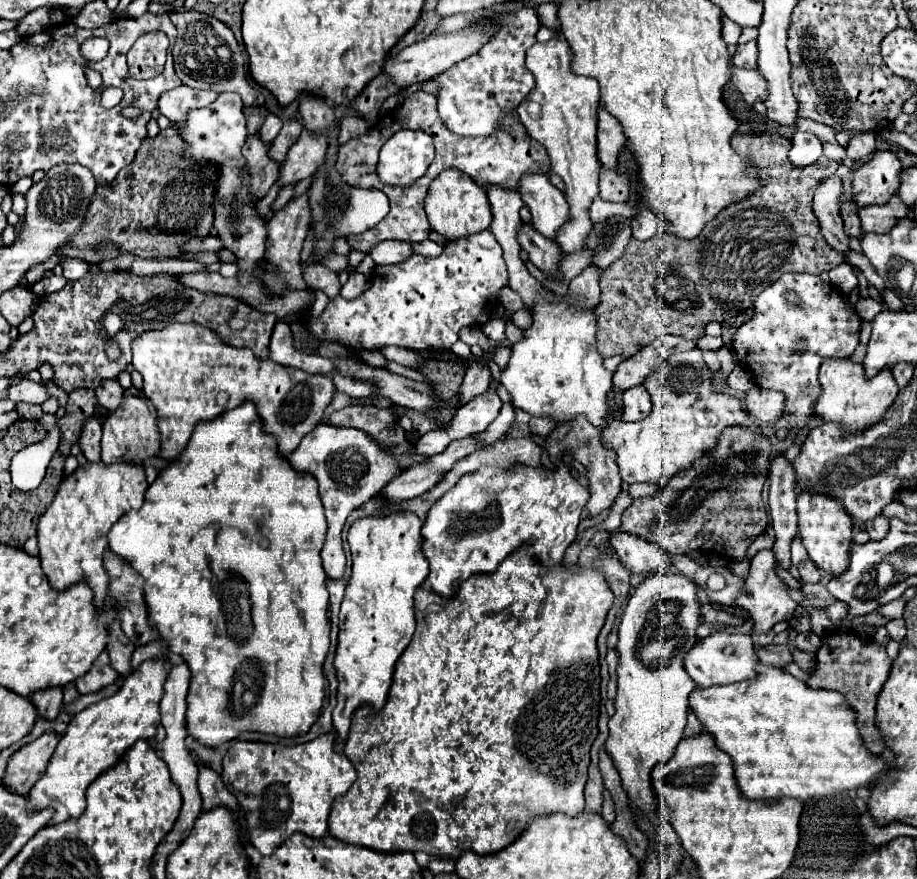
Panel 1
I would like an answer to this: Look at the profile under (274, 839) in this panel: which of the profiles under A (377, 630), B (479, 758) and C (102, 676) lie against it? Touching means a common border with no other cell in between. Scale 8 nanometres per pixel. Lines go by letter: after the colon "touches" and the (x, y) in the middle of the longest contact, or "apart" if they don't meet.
A: touches (334, 739)
B: touches (349, 788)
C: apart

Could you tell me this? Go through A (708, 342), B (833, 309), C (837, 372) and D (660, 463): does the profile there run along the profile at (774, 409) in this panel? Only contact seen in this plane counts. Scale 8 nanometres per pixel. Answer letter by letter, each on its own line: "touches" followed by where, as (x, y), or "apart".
A: apart
B: touches (777, 391)
C: apart
D: touches (758, 420)

